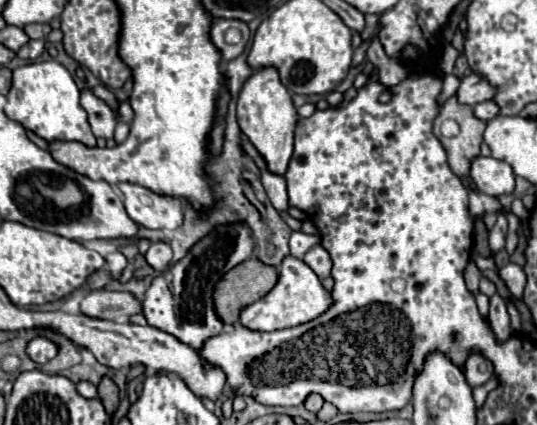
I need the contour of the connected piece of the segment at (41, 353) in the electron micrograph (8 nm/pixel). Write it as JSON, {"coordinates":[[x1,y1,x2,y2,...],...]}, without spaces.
{"coordinates":[[38,335,38,337,30,339,28,345,26,345,28,357,30,357,34,363,38,363,38,365,50,361,50,359,58,353,58,349,60,349,60,347,58,347,54,341,50,341,48,337,44,337,44,335]]}

